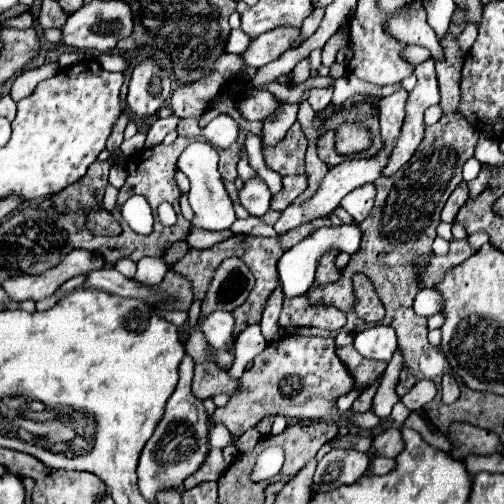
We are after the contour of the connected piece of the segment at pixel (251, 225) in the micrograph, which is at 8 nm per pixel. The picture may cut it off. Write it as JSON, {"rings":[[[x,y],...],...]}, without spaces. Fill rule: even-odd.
{"rings":[[[254,216],[247,219],[237,219],[230,227],[230,230],[235,235],[279,237],[273,226],[265,224]]]}

